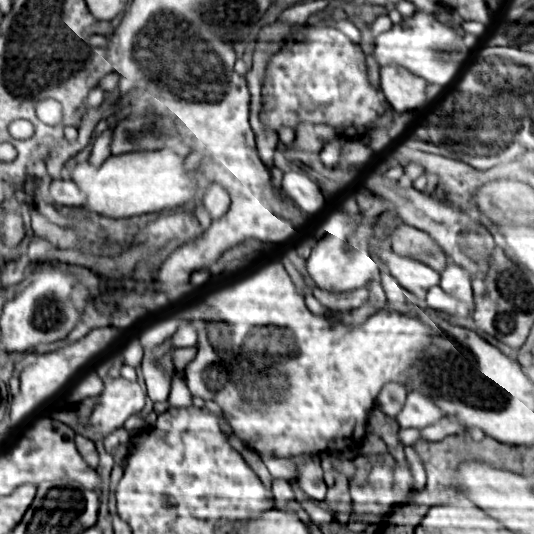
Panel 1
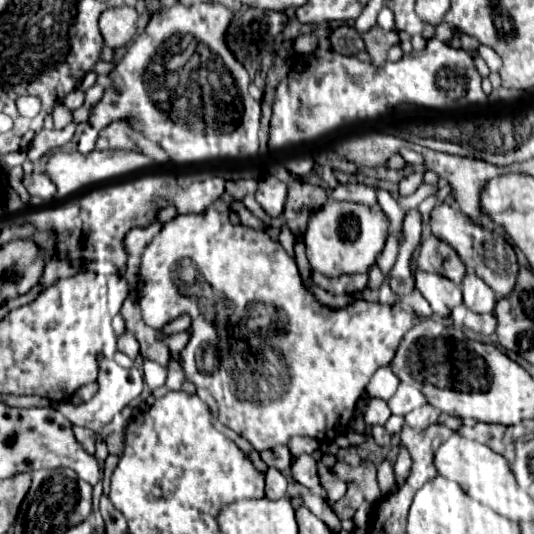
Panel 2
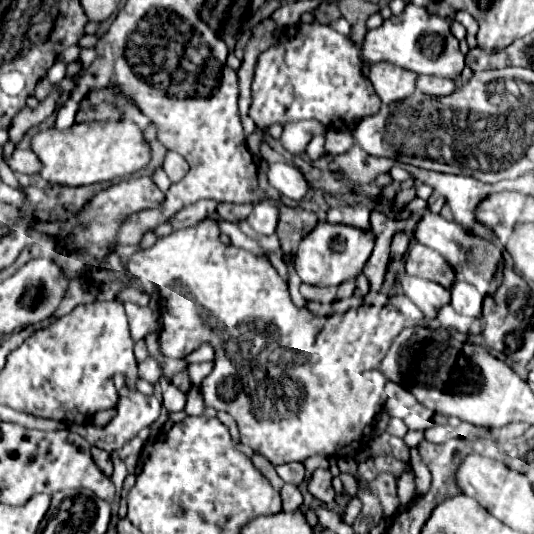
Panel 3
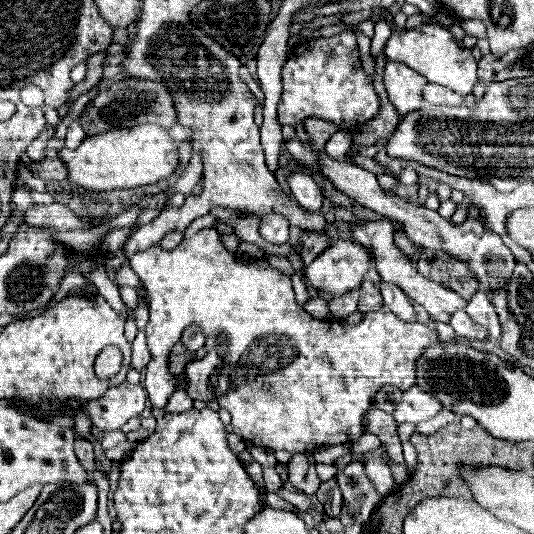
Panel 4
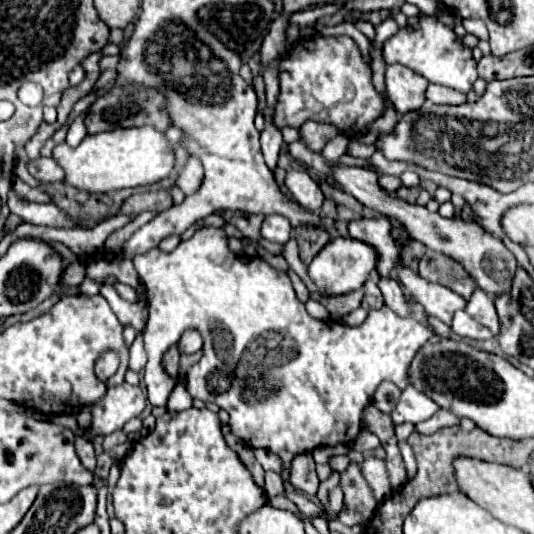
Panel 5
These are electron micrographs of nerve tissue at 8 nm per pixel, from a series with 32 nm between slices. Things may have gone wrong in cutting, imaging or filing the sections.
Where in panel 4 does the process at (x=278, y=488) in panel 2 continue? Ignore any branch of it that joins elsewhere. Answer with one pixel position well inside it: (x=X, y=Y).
(x=273, y=484)

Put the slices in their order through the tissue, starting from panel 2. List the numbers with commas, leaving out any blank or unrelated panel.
2, 3, 1, 5, 4

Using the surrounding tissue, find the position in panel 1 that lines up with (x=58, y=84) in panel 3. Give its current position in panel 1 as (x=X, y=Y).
(x=94, y=112)

